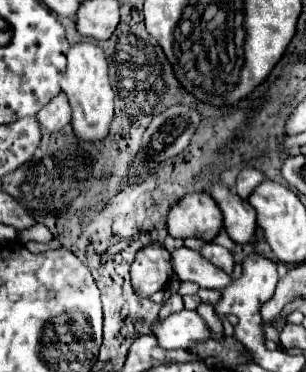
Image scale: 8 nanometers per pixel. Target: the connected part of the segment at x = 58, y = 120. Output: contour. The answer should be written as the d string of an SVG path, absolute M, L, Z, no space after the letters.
M60 92L56 98L52 98L38 114L36 114L38 122L42 124L44 130L48 132L56 132L62 126L66 126L70 122L70 104L64 92Z

